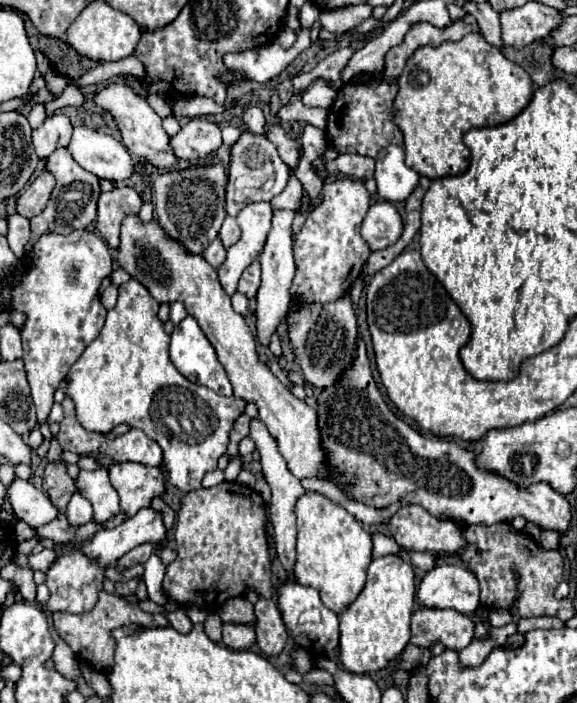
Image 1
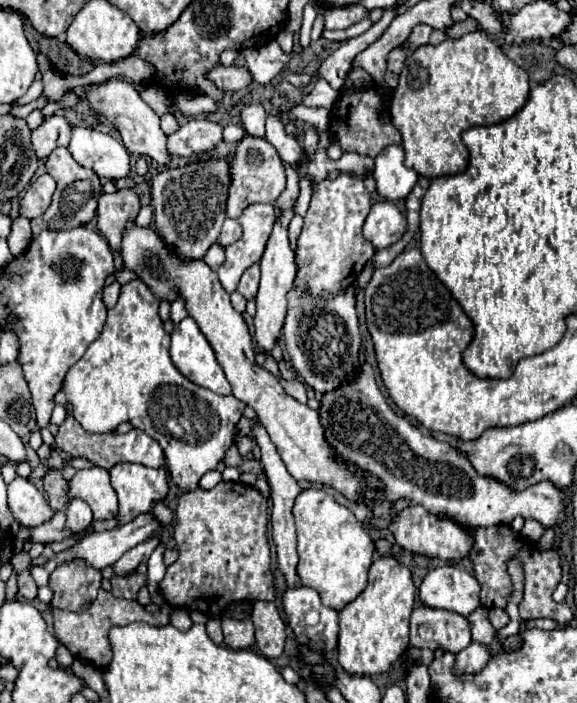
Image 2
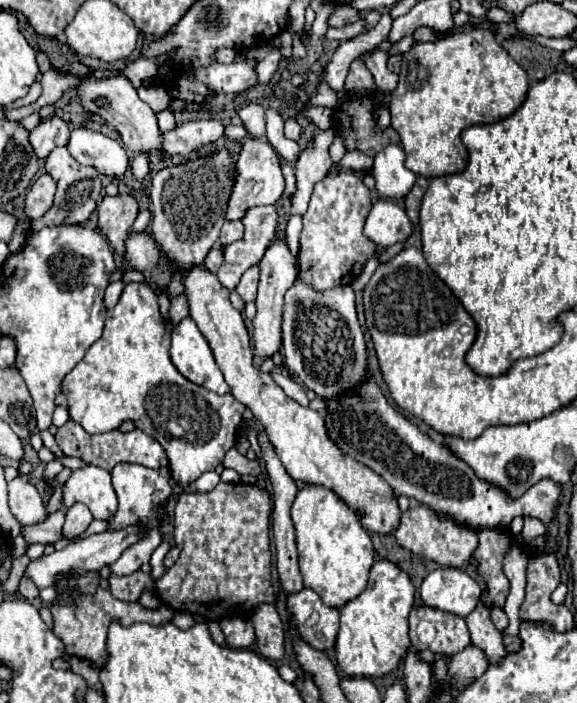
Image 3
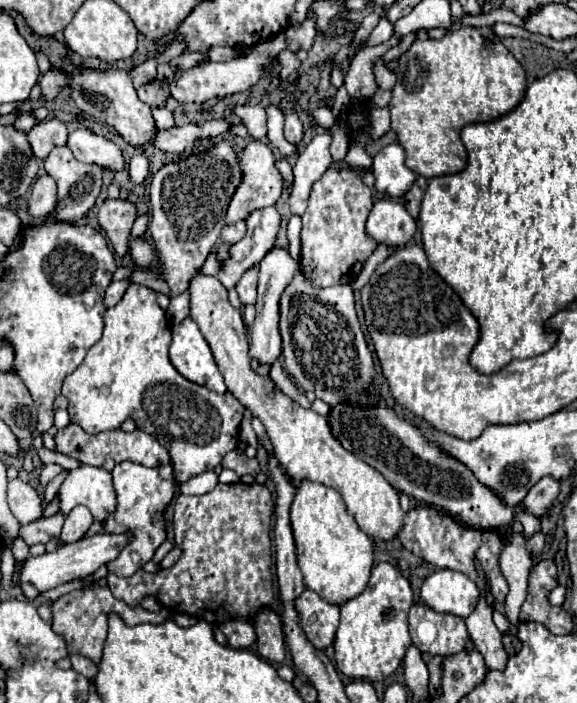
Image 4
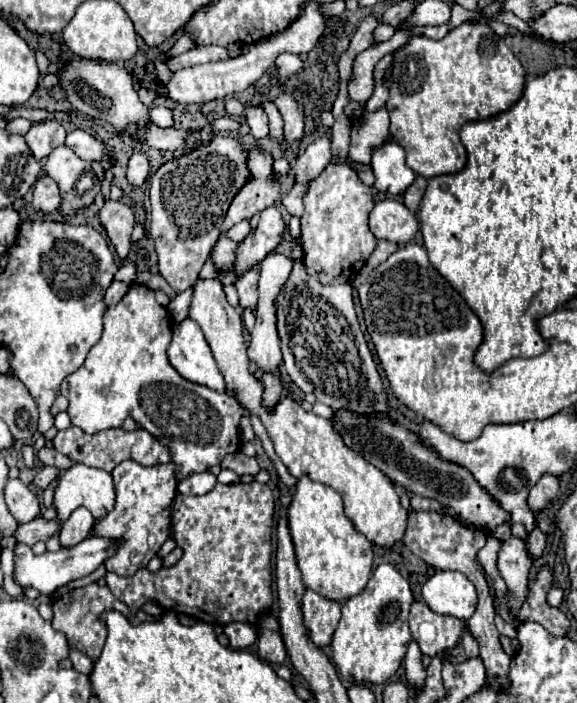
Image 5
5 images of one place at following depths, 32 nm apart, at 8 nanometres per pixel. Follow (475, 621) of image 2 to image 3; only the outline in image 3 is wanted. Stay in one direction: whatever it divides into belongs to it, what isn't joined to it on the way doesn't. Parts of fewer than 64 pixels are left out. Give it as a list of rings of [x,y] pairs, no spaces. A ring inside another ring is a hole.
[[[480,602],[474,608],[474,612],[466,616],[466,624],[468,624],[468,630],[470,630],[472,644],[486,654],[488,664],[498,666],[504,660],[506,650],[502,646],[502,632],[496,630],[496,626],[492,624],[490,608],[484,602]]]

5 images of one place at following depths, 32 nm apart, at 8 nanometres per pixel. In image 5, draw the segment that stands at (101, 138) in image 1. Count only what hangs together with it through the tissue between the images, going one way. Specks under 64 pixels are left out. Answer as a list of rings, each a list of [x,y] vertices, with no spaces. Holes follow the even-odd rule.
[[[74,130],[66,136],[66,146],[70,146],[78,156],[88,158],[88,160],[104,160],[112,158],[112,148],[106,146],[104,142],[96,140],[92,134],[84,130]]]

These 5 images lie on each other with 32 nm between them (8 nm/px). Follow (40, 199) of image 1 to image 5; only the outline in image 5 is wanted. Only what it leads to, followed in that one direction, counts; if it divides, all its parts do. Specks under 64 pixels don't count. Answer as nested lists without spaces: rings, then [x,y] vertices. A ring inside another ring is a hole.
[[[50,176],[38,178],[38,182],[34,186],[32,204],[34,204],[34,210],[38,210],[38,212],[54,212],[60,208],[62,196],[58,190],[58,184]]]

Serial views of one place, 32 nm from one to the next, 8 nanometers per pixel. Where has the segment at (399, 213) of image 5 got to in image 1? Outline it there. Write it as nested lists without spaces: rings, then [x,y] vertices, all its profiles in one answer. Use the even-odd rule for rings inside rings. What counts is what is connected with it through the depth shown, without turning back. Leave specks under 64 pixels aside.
[[[376,202],[370,206],[362,222],[362,238],[372,250],[382,250],[392,246],[404,232],[402,216],[392,202]]]

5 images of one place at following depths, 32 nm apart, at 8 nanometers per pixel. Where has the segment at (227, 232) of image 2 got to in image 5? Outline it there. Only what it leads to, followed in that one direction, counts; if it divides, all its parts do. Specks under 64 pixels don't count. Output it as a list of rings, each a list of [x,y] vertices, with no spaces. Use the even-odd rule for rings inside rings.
[[[244,220],[244,222],[240,222],[240,224],[236,224],[236,228],[232,228],[230,232],[228,232],[228,236],[232,238],[232,240],[236,240],[236,242],[242,242],[248,234],[252,232],[252,228],[250,228],[250,222],[248,220]]]

